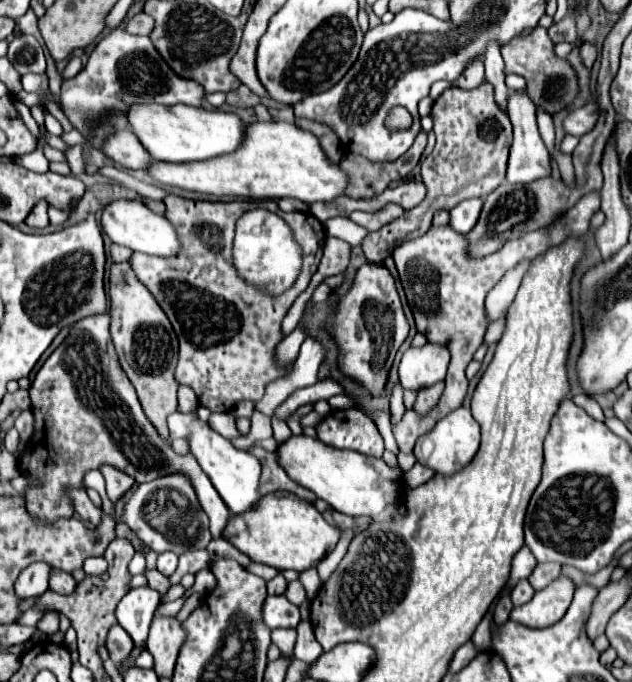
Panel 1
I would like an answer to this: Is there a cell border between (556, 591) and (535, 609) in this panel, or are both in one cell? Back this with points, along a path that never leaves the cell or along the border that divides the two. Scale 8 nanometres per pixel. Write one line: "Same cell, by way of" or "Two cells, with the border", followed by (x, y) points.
Same cell, by way of (543, 597)

